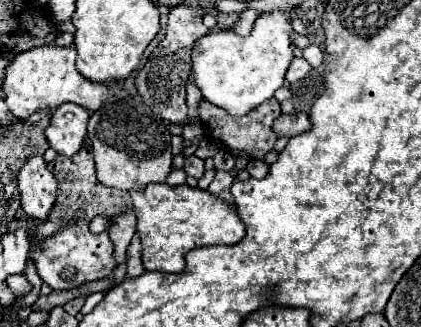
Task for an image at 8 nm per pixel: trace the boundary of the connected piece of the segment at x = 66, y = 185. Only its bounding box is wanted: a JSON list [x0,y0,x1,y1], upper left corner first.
[33,145,133,243]

